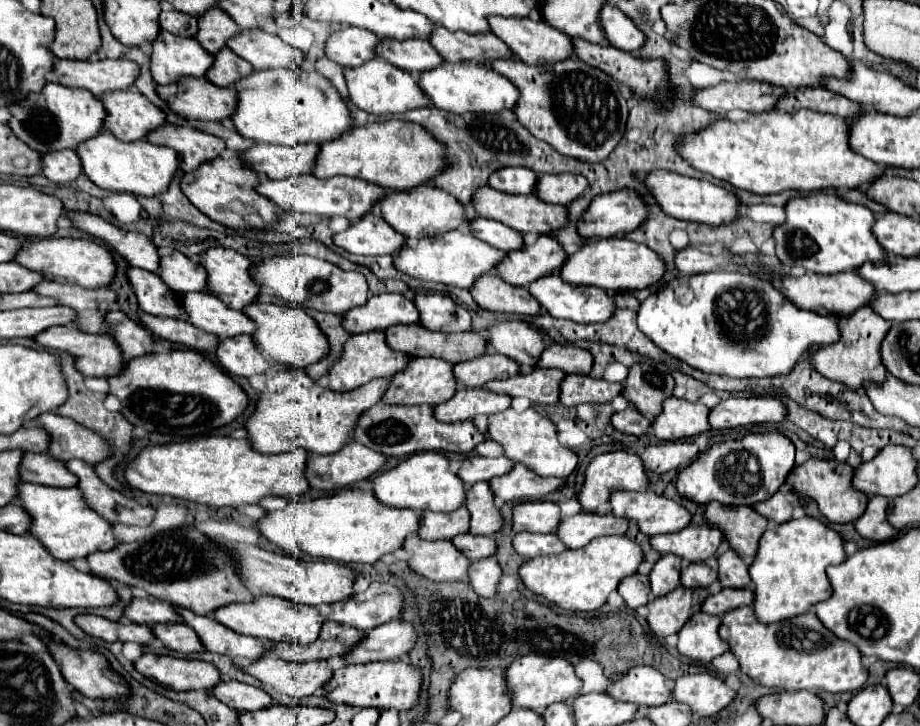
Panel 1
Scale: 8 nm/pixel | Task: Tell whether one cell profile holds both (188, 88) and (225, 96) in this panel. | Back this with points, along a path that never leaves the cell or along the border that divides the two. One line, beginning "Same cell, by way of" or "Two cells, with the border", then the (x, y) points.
Same cell, by way of (206, 90)

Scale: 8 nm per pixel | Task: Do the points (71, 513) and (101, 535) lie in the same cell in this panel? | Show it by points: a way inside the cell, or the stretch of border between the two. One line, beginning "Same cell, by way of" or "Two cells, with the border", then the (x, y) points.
Same cell, by way of (90, 518)

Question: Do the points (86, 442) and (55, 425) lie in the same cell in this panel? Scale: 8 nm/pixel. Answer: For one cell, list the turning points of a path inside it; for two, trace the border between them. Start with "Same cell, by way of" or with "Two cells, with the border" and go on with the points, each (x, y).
Same cell, by way of (70, 437)

